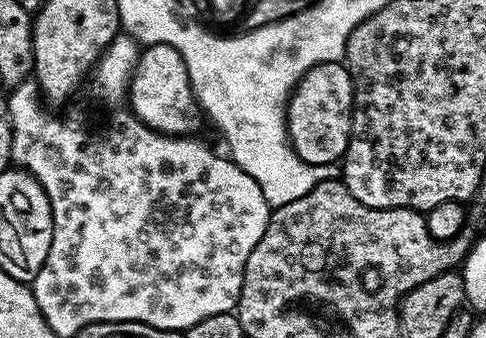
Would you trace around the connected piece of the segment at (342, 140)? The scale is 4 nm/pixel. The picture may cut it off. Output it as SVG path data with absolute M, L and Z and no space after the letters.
M332 58L325 60L328 60L325 64L324 61L317 62L295 81L296 89L291 89L286 101L288 138L298 158L308 164L336 164L343 161L352 133L352 75L343 63L335 64Z

